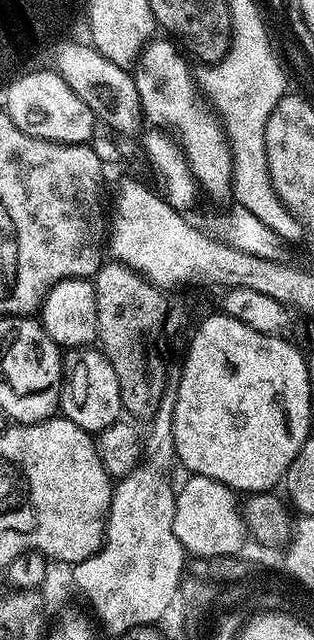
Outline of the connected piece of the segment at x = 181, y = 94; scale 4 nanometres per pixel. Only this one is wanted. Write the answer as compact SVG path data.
M164 39L149 40L141 48L133 66L132 78L137 86L144 119L176 142L202 191L204 189L209 197L219 202L230 201L234 195L234 158L226 130L203 94L194 71L191 72L186 55L174 41Z

